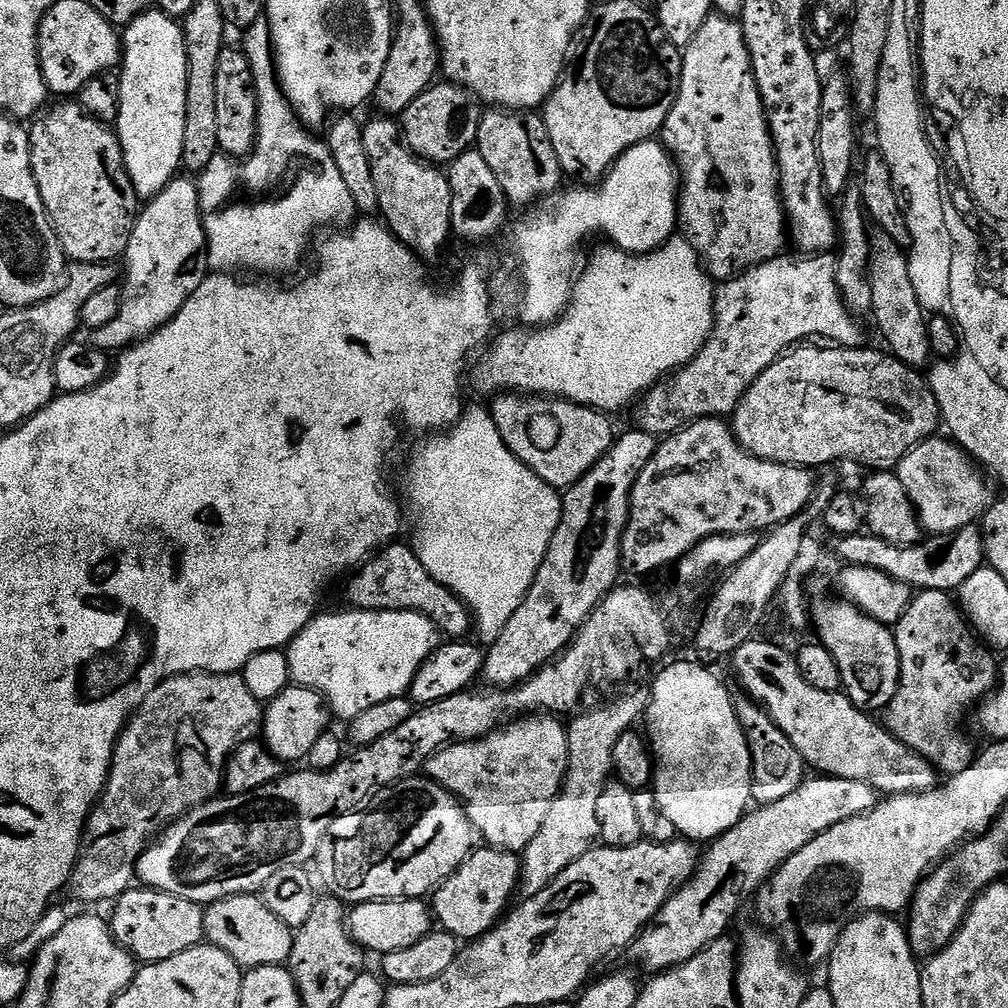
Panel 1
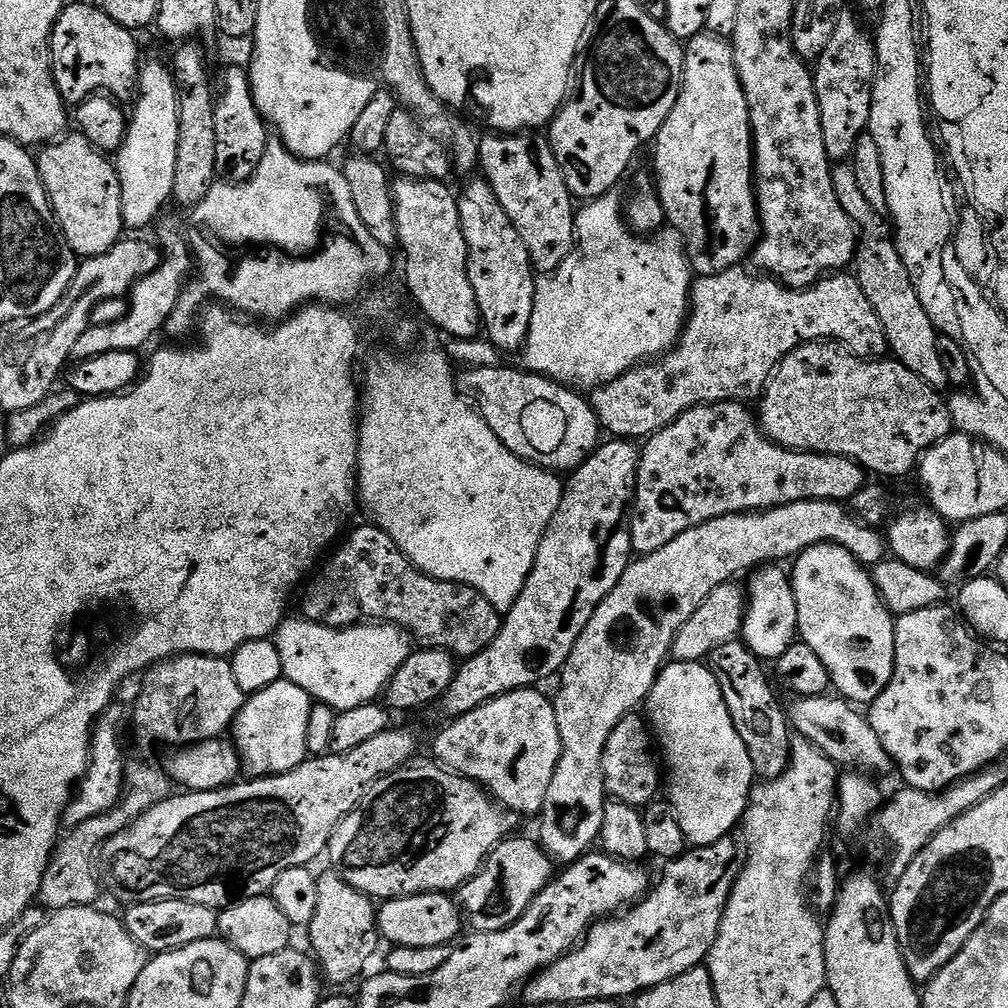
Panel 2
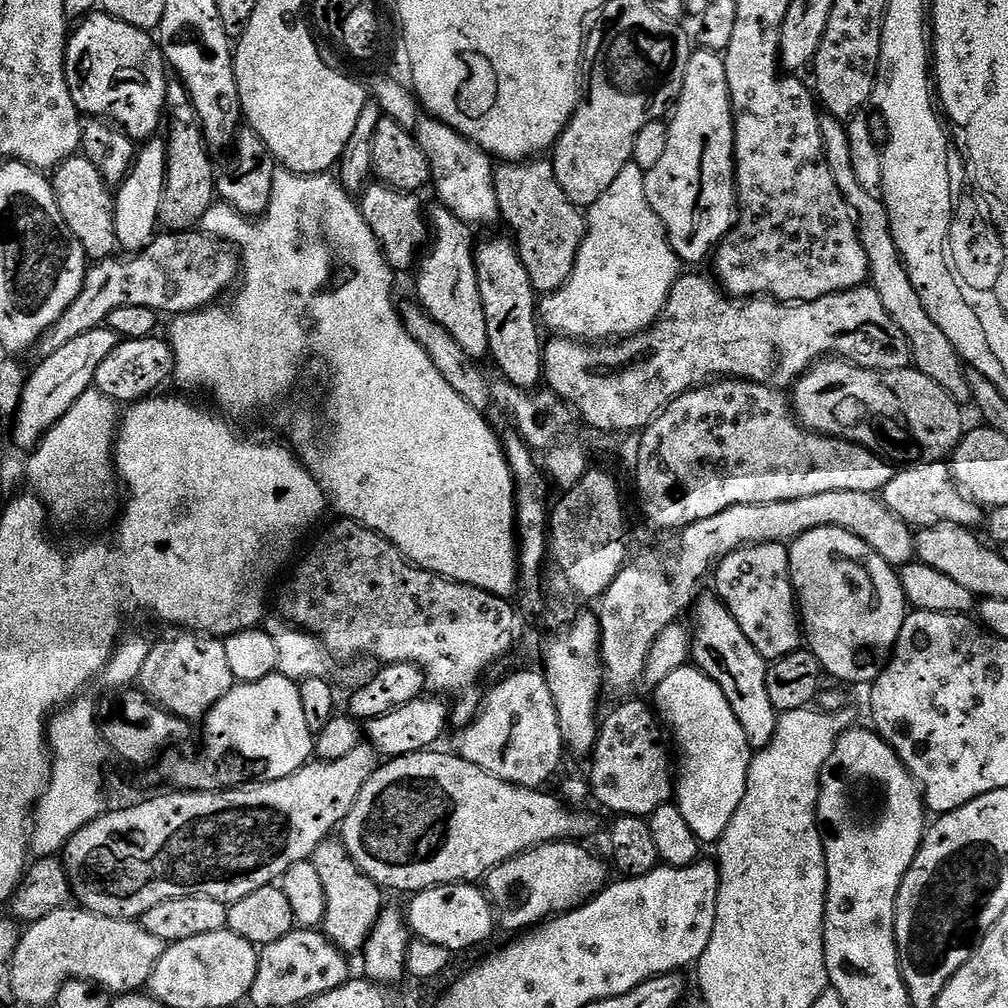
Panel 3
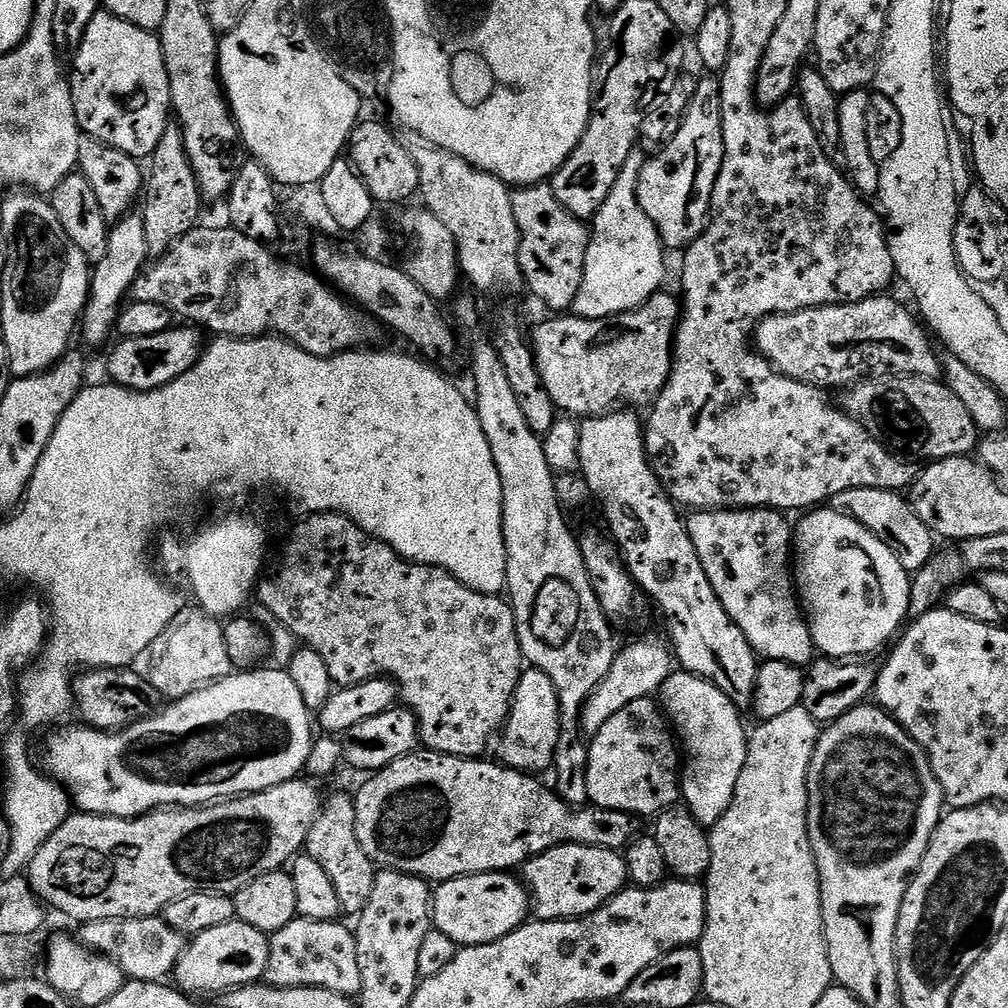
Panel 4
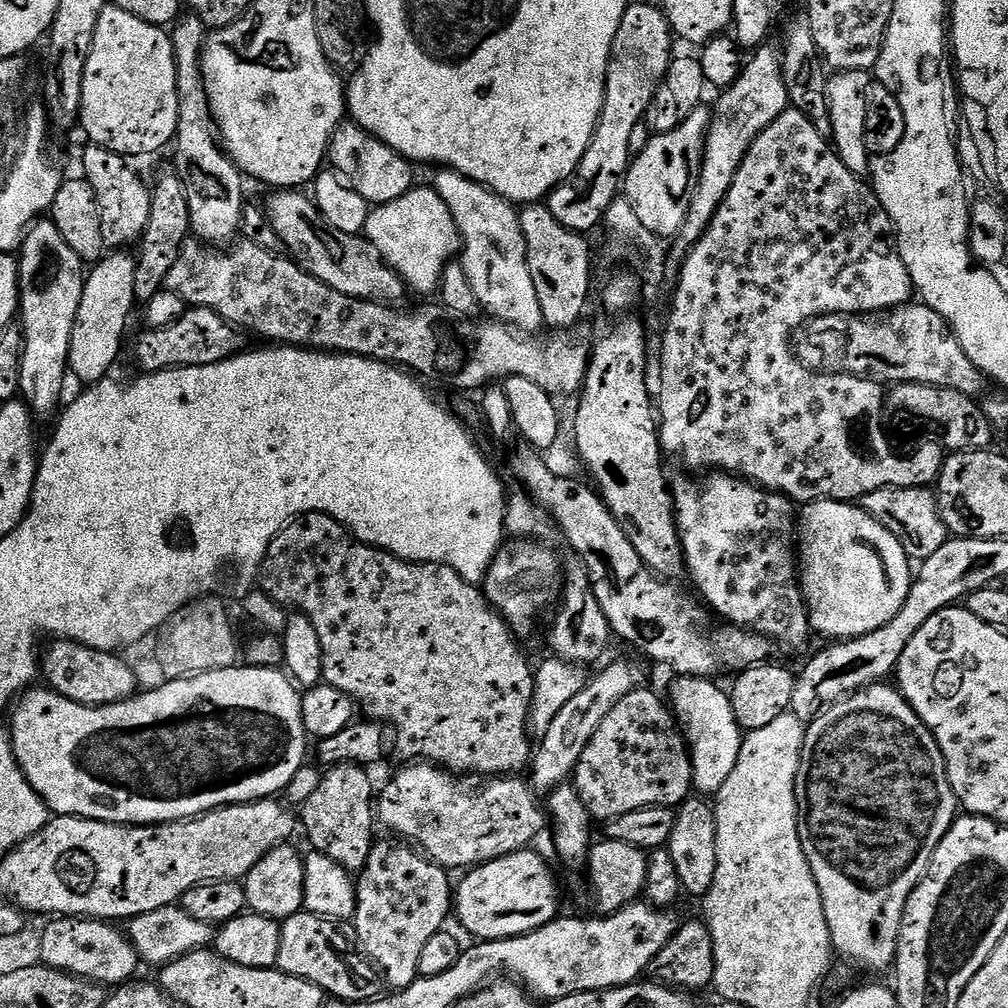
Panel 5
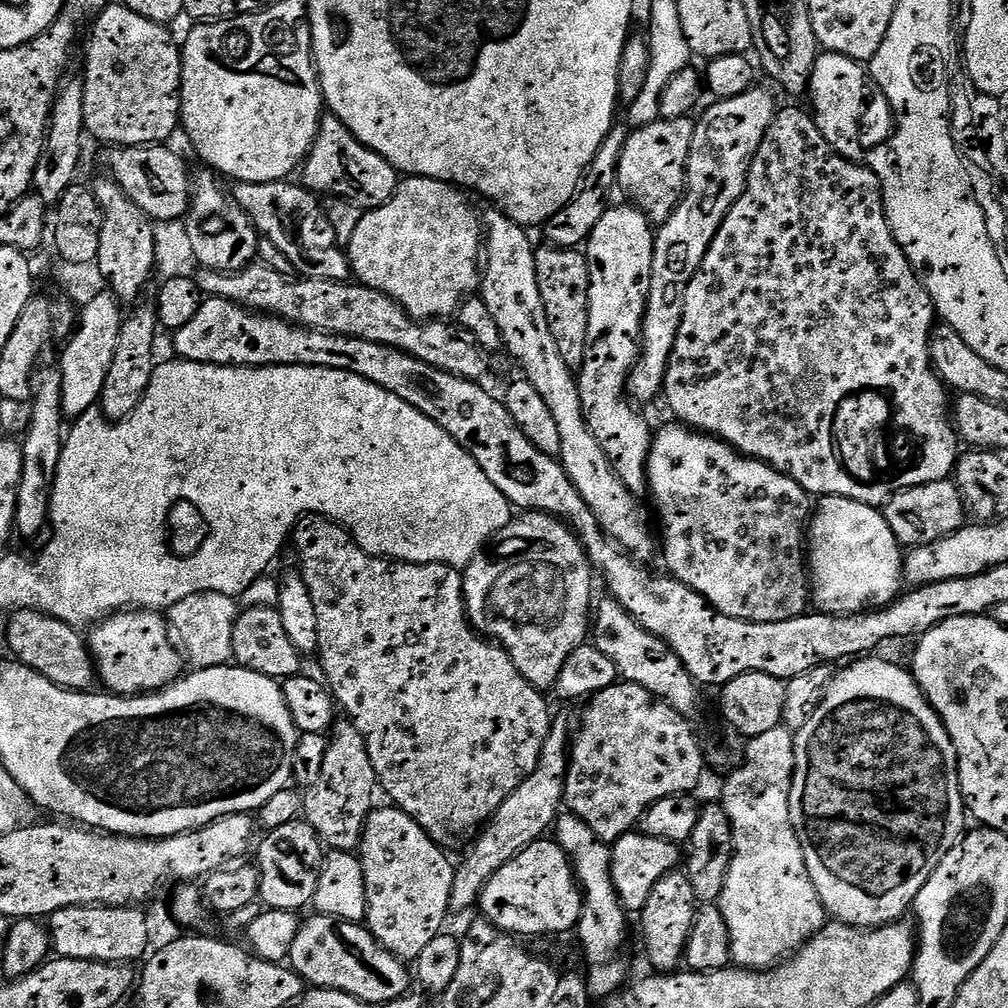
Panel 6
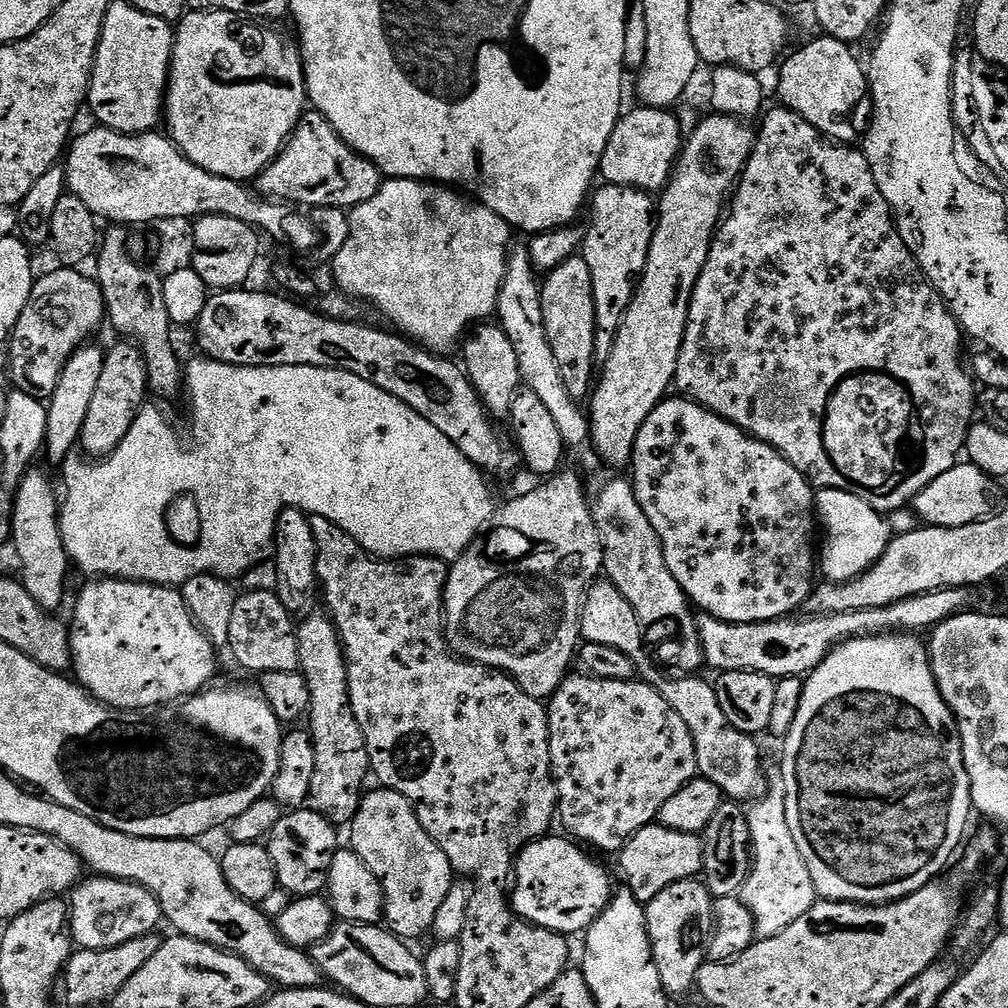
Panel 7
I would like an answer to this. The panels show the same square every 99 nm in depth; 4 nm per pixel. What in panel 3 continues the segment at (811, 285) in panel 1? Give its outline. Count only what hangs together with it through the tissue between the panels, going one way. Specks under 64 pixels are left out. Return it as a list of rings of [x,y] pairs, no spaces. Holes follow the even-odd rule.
[[[696,270],[689,272],[692,272],[689,276],[688,273],[682,274],[674,282],[674,286],[670,290],[670,298],[659,318],[645,332],[640,332],[637,336],[629,336],[619,342],[604,342],[599,346],[592,342],[581,342],[567,338],[552,338],[552,341],[547,341],[544,344],[544,380],[547,387],[555,396],[564,399],[568,407],[578,413],[579,419],[581,416],[597,433],[639,433],[647,428],[666,406],[670,406],[670,402],[674,402],[679,396],[689,392],[691,388],[699,388],[717,378],[752,380],[756,384],[766,384],[784,390],[793,382],[799,380],[813,364],[825,358],[847,360],[849,364],[857,364],[860,368],[867,368],[874,372],[889,372],[890,370],[909,367],[912,364],[912,351],[908,345],[906,334],[902,334],[902,330],[898,330],[898,322],[894,322],[894,318],[890,318],[890,314],[886,314],[886,306],[882,306],[882,298],[878,298],[878,294],[870,286],[851,288],[845,292],[835,292],[826,298],[811,300],[809,304],[785,304],[771,298],[730,298],[727,292],[718,287],[717,281],[711,275],[708,275],[709,277],[699,276],[696,273],[699,271]]]

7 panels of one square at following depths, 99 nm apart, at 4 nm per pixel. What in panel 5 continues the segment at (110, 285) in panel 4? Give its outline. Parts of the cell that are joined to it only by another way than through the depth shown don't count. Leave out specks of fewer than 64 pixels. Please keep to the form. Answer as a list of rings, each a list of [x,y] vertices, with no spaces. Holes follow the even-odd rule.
[[[116,250],[105,255],[99,264],[87,273],[82,290],[82,302],[78,306],[74,334],[70,342],[68,367],[73,377],[81,380],[81,385],[91,386],[105,379],[120,356],[124,344],[124,331],[132,316],[132,307],[138,304],[134,294],[134,270],[137,257],[124,250]]]

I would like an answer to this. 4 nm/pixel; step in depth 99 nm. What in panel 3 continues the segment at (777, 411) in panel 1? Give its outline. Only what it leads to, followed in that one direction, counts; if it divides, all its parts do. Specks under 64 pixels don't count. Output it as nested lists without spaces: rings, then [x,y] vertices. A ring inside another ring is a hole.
[[[825,358],[813,364],[795,381],[790,392],[790,403],[801,425],[818,436],[834,436],[837,440],[849,440],[851,444],[867,445],[873,424],[884,447],[883,455],[900,466],[913,463],[912,448],[916,451],[915,459],[921,464],[934,464],[951,457],[966,431],[964,416],[960,413],[963,412],[961,405],[950,398],[950,394],[946,394],[938,382],[926,378],[926,374],[917,372],[912,366],[889,372],[874,372],[860,368],[857,364],[849,364],[847,360]]]

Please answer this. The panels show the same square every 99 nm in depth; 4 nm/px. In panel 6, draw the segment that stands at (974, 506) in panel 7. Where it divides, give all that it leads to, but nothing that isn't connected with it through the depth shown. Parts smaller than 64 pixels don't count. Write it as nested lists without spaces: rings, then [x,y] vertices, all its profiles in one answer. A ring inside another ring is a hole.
[[[951,479],[930,482],[893,492],[882,505],[882,511],[896,539],[909,549],[921,548],[952,536],[966,524],[966,509],[960,491]]]

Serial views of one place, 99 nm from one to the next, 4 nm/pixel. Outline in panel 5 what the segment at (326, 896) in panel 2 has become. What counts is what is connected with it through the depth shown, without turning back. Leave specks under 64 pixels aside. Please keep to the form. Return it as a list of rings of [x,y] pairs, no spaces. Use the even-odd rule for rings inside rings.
[[[351,762],[329,767],[320,777],[318,790],[302,805],[304,832],[311,847],[353,874],[363,871],[374,843],[374,788],[372,792],[372,780],[364,772],[361,765]]]

